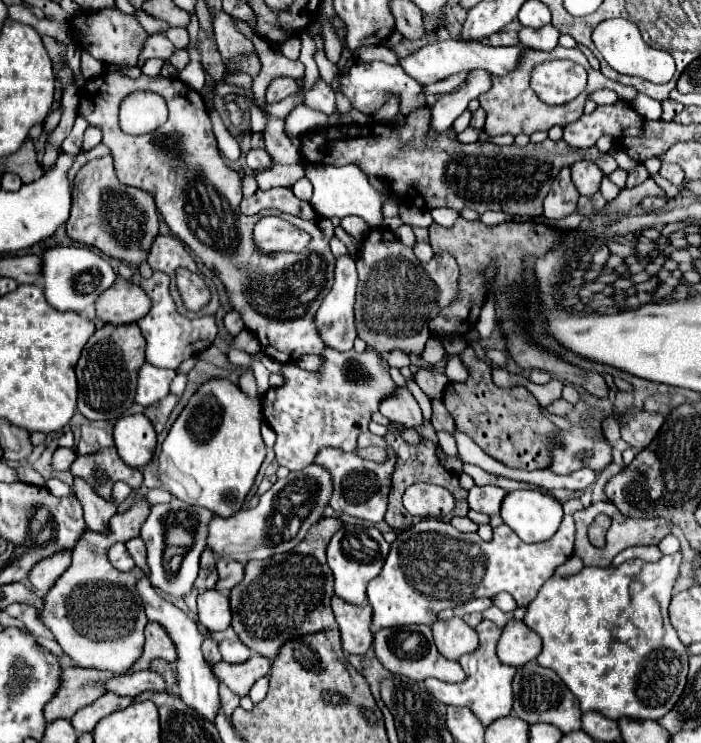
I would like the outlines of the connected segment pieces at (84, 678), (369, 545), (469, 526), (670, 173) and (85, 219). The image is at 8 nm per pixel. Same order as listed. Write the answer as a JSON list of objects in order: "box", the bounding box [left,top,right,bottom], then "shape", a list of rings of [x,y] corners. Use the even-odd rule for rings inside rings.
[{"box":[44,667,112,723],"shape":[[[70,667],[62,673],[62,683],[54,697],[44,707],[46,723],[54,719],[72,719],[72,715],[96,701],[102,695],[102,681],[112,677],[112,673],[102,673],[96,669]]]},{"box":[328,525,390,605],"shape":[[[346,525],[340,531],[334,533],[334,537],[328,543],[328,565],[334,573],[334,591],[338,597],[342,597],[348,603],[364,605],[366,603],[366,585],[370,579],[374,579],[384,559],[388,557],[390,545],[382,537],[382,533],[376,527],[366,525]]]},{"box":[450,517,478,533],"shape":[[[454,517],[450,521],[458,531],[464,531],[464,533],[476,533],[478,531],[478,525],[472,523],[468,517]]]},{"box":[660,163,684,187],"shape":[[[662,163],[660,175],[662,175],[664,179],[668,179],[668,181],[670,181],[672,185],[676,185],[676,187],[682,187],[682,183],[684,183],[684,173],[682,173],[682,169],[680,169],[678,165]]]},{"box":[66,157,158,267],"shape":[[[112,157],[92,159],[74,179],[72,213],[66,223],[66,235],[72,241],[100,249],[108,257],[120,259],[128,267],[140,267],[146,263],[150,247],[158,237],[158,211],[150,193],[118,181]]]}]

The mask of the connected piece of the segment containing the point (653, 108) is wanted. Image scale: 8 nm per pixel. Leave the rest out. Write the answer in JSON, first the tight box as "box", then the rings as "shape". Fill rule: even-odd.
{"box":[632,93,662,119],"shape":[[[642,93],[632,101],[632,105],[634,105],[636,113],[642,113],[642,117],[646,117],[646,119],[658,119],[662,115],[662,105]]]}

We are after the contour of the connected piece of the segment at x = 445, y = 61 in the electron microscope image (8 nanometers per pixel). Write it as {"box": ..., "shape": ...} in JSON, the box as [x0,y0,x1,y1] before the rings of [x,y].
{"box":[400,41,524,85],"shape":[[[436,41],[430,45],[424,45],[422,49],[418,49],[416,53],[402,57],[400,65],[404,67],[404,71],[414,77],[420,85],[430,85],[436,81],[442,81],[454,73],[462,73],[462,71],[470,71],[470,69],[490,69],[490,73],[494,75],[506,75],[512,73],[514,69],[518,69],[520,59],[522,59],[524,51],[520,45],[512,45],[512,47],[488,47],[482,43],[464,43],[464,41]]]}

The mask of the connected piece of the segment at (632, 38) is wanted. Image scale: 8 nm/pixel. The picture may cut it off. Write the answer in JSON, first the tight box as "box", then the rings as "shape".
{"box":[592,19,676,83],"shape":[[[608,19],[600,23],[592,33],[592,40],[604,61],[626,75],[638,75],[652,83],[668,83],[676,71],[674,57],[664,49],[654,49],[646,45],[640,37],[638,27],[628,19]]]}

